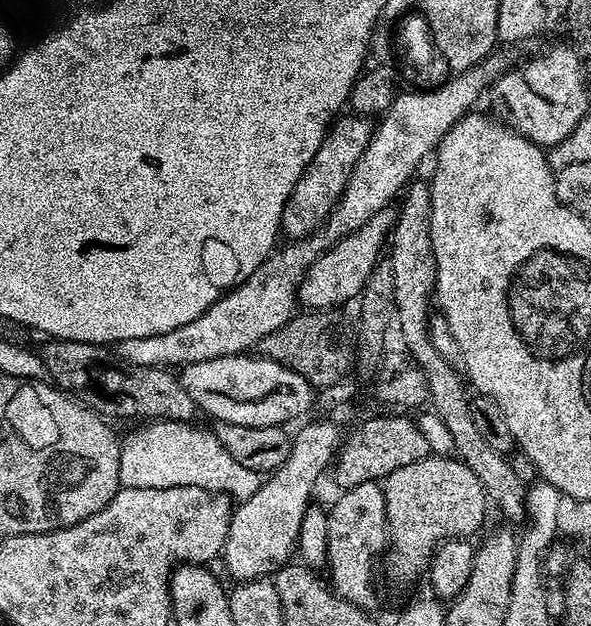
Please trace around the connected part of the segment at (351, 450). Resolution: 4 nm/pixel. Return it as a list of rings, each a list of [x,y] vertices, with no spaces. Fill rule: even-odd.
[[[393,414],[397,416],[377,416],[374,420],[365,420],[361,425],[358,426],[357,429],[354,430],[353,433],[346,435],[344,437],[343,443],[340,445],[339,451],[335,456],[335,472],[337,468],[337,484],[338,489],[344,490],[346,488],[354,488],[355,486],[359,486],[363,482],[381,482],[384,481],[385,477],[391,475],[395,470],[399,470],[402,466],[408,466],[411,462],[419,462],[422,458],[427,455],[430,455],[430,450],[428,448],[427,440],[423,438],[422,431],[419,430],[419,426],[417,425],[416,419],[410,418],[408,420],[408,415],[405,414]]]

